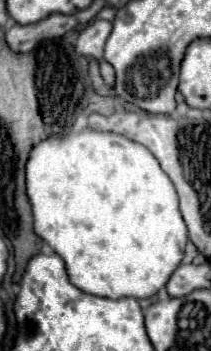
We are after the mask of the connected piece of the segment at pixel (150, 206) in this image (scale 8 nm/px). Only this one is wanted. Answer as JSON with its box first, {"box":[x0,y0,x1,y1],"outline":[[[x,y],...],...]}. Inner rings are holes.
{"box":[25,129,187,299],"outline":[[[83,129],[79,133],[65,133],[65,135],[49,135],[47,139],[33,145],[33,149],[29,153],[25,175],[27,175],[27,197],[29,197],[29,203],[33,209],[35,233],[65,261],[71,283],[75,287],[79,287],[81,291],[85,291],[89,295],[97,295],[97,297],[109,297],[109,299],[121,299],[121,297],[147,299],[147,297],[153,297],[161,287],[165,287],[167,279],[171,277],[171,271],[175,271],[175,267],[179,267],[179,263],[183,259],[185,243],[187,243],[187,227],[185,227],[185,221],[179,211],[177,191],[175,191],[175,185],[171,183],[171,179],[159,167],[159,161],[141,143],[135,143],[119,133],[95,131],[95,129]]]}

